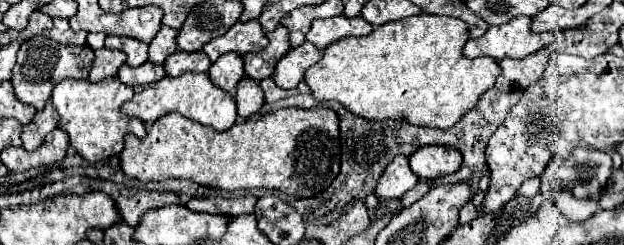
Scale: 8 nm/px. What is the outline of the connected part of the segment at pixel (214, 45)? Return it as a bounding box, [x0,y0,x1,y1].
[202,21,268,61]

